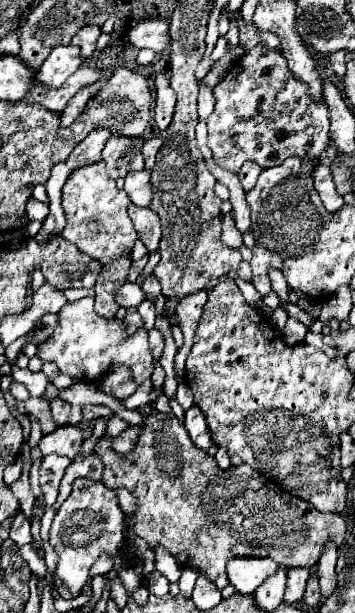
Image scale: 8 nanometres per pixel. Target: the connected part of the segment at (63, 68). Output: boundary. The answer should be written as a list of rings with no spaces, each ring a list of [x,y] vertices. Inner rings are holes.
[[[73,45],[55,47],[45,59],[45,63],[39,67],[35,79],[37,83],[45,83],[47,87],[61,87],[65,79],[79,69],[79,65],[81,65],[81,55],[77,47]]]

